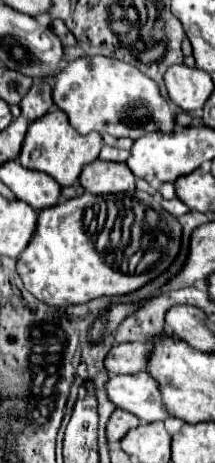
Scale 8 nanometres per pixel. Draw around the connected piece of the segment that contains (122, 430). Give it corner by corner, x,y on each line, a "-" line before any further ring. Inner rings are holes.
116,409
106,425
106,435
108,441
120,441
130,429
134,429
136,425
140,425
140,419
136,419
136,415
124,411
124,409

